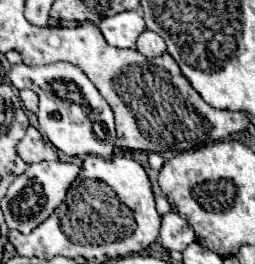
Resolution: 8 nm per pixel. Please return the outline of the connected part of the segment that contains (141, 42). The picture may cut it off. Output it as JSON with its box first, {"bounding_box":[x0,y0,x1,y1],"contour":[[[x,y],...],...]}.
{"bounding_box":[137,30,167,58],"contour":[[[145,30],[137,40],[137,50],[147,58],[157,58],[157,56],[167,52],[167,46],[165,46],[165,42],[159,34],[155,34],[151,30]]]}

